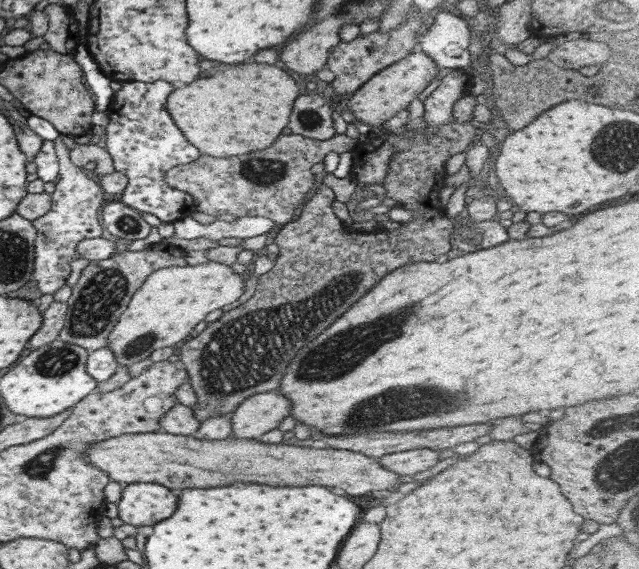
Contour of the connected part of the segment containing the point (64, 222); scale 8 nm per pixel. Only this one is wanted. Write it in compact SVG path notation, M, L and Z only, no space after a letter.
M60 138L53 141L58 160L58 181L51 196L48 212L31 221L35 228L33 242L32 283L40 294L54 294L70 274L70 262L79 258L76 244L86 238L100 237L102 225L99 210L108 200L98 183L84 174L83 168L75 166L69 160L69 150Z

